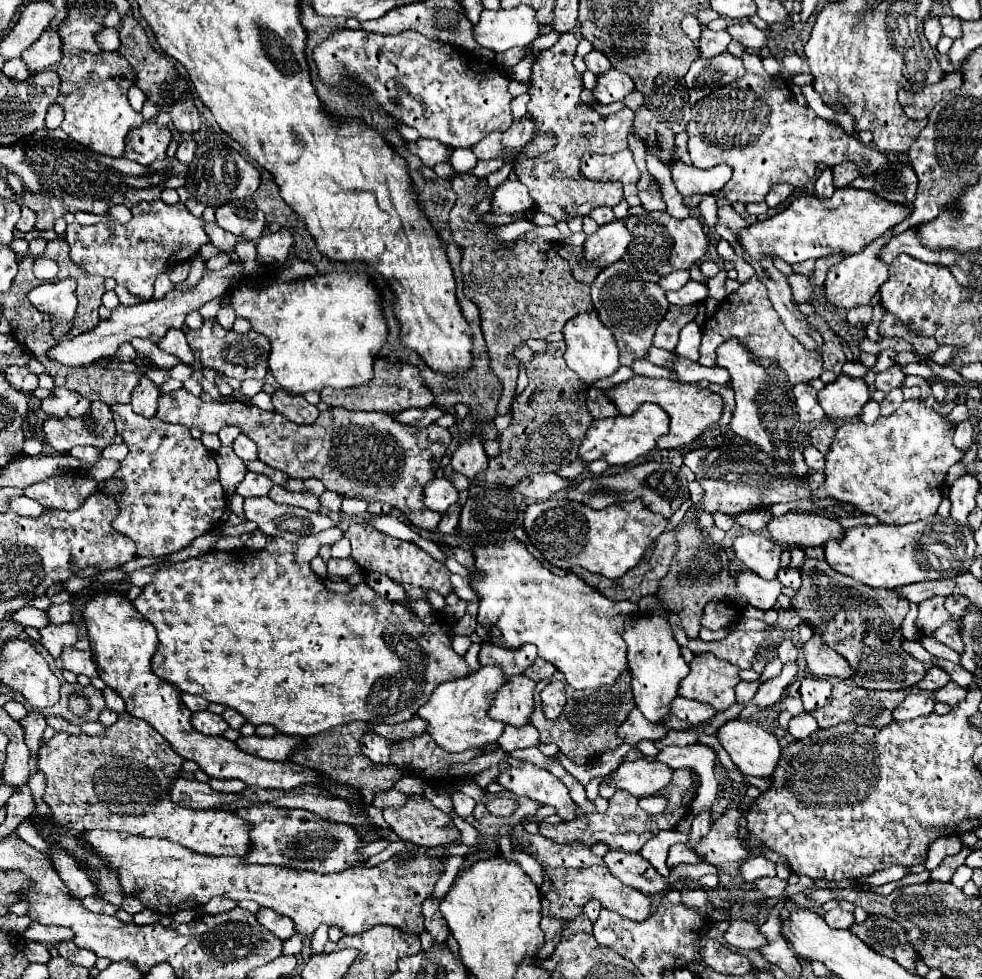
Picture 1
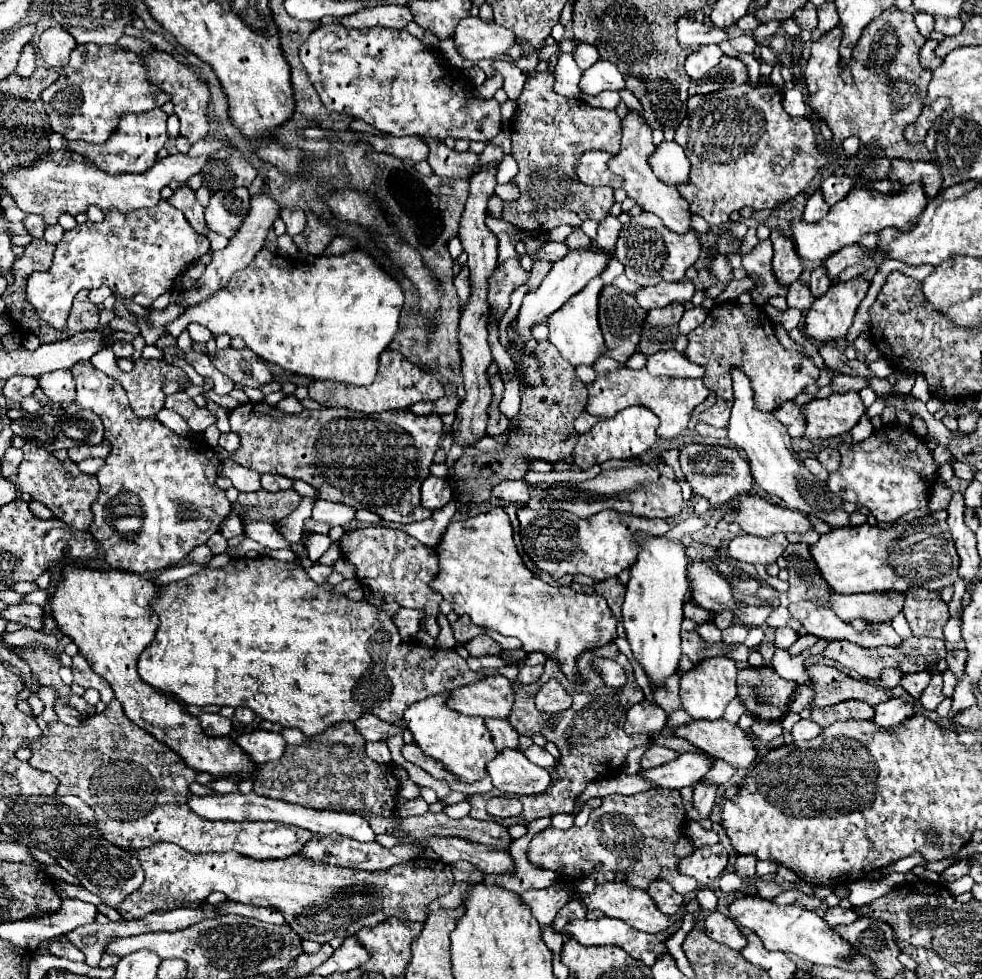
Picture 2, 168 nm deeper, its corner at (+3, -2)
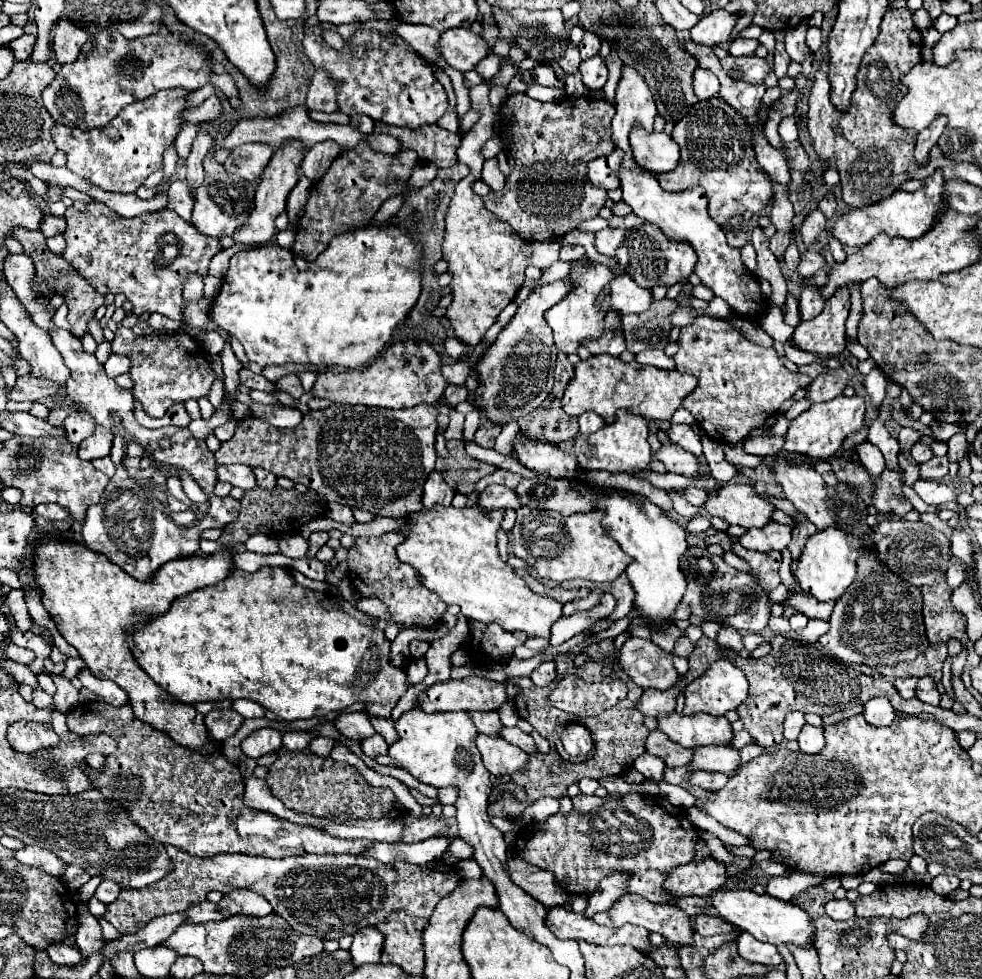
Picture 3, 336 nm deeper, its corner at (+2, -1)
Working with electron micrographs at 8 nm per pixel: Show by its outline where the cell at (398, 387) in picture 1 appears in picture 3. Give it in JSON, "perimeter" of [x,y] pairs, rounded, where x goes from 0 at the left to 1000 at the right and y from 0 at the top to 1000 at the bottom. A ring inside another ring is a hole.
{"perimeter":[[[414,347],[414,349],[404,349],[402,353],[396,353],[374,376],[368,376],[368,378],[362,378],[362,380],[329,380],[329,382],[325,382],[323,390],[319,392],[317,402],[323,404],[323,407],[333,407],[339,413],[419,417],[419,415],[425,415],[425,413],[431,413],[431,411],[445,413],[447,407],[451,404],[453,396],[455,396],[455,390],[453,390],[453,386],[449,382],[449,366],[441,358],[441,353],[435,351],[433,347]]]}

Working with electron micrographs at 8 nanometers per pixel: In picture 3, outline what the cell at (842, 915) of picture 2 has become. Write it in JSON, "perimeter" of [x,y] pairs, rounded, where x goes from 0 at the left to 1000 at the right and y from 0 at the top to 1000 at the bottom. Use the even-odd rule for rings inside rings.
{"perimeter":[[[844,919],[840,927],[842,927],[842,936],[850,940],[865,940],[871,936],[871,925],[865,919]]]}

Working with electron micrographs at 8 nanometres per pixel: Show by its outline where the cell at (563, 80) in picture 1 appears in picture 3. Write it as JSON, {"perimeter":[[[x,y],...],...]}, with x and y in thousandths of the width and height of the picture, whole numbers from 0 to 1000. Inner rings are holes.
{"perimeter":[[[522,96],[510,108],[510,143],[524,161],[524,174],[508,196],[498,196],[494,210],[539,247],[569,243],[592,227],[610,221],[618,196],[602,190],[596,178],[600,163],[624,155],[622,123],[626,110],[602,98],[577,98],[569,104],[549,104],[535,96]]]}

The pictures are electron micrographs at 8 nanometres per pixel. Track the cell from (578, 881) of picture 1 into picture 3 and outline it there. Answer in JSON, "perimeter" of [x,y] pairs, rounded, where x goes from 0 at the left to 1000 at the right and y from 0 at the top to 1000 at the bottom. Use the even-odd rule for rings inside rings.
{"perimeter":[[[651,913],[632,915],[618,934],[624,946],[634,946],[636,942],[657,946],[661,952],[671,952],[685,964],[702,964],[706,958],[704,940],[696,930],[685,923],[663,923]]]}

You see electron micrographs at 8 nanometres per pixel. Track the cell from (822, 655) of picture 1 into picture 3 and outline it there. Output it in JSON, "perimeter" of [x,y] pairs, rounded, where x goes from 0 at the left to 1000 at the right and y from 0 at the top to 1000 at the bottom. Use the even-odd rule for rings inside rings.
{"perimeter":[[[956,656],[956,658],[948,658],[942,666],[938,666],[932,674],[928,676],[915,676],[909,680],[891,680],[893,686],[901,693],[920,693],[920,691],[948,691],[952,697],[958,695],[958,680],[964,672],[964,658]]]}

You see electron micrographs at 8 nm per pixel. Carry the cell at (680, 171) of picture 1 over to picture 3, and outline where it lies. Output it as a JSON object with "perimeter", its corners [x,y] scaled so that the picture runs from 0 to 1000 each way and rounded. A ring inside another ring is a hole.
{"perimeter":[[[645,131],[641,145],[647,163],[667,178],[683,176],[691,168],[691,147],[677,135],[657,137],[653,131]]]}

